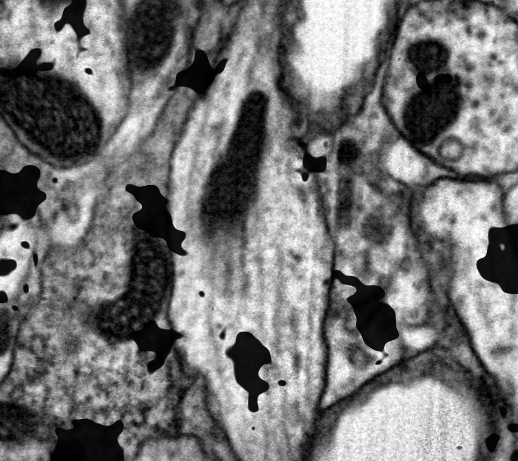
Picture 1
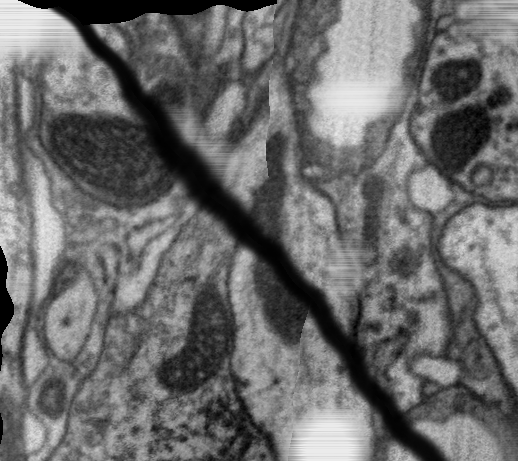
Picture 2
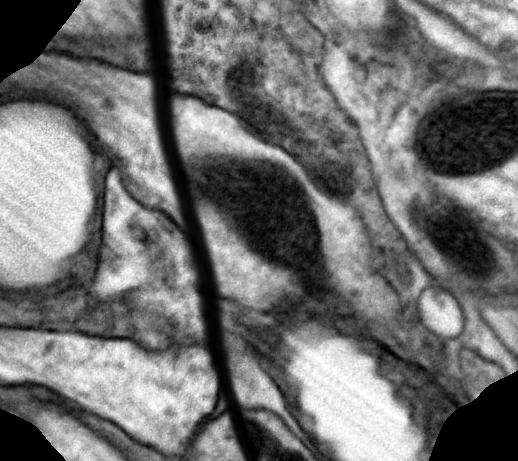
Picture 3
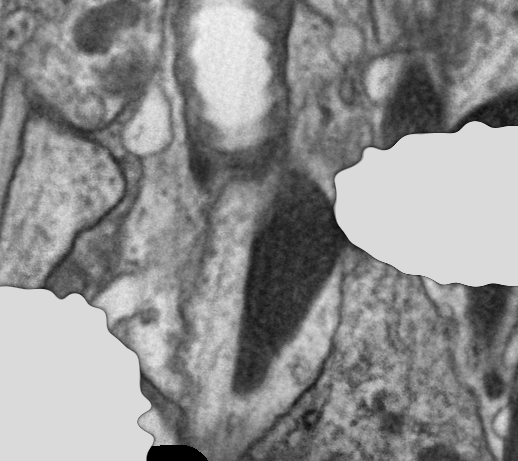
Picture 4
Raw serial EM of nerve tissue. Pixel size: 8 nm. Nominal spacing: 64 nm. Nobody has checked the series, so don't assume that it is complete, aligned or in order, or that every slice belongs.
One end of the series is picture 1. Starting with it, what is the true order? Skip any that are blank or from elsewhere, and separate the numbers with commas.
1, 2, 3, 4

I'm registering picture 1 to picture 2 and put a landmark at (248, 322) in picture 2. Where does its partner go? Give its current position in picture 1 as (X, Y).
(186, 272)

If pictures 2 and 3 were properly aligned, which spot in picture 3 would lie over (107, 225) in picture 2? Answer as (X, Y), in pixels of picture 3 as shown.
(417, 87)

